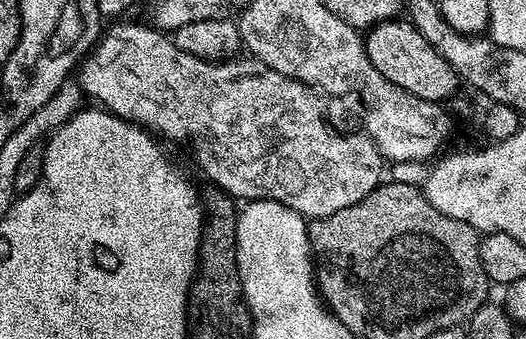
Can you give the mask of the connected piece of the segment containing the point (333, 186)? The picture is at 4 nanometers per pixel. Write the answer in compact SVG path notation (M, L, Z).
M115 25L111 30L109 28L100 36L99 40L95 42L94 48L83 58L81 62L81 70L83 69L83 74L77 78L77 84L84 94L89 98L92 97L92 102L98 103L102 108L112 112L115 116L122 117L123 120L134 121L135 124L142 125L144 128L151 130L152 132L158 133L159 131L163 136L169 139L175 139L177 141L195 141L195 159L198 165L203 169L206 177L211 180L211 183L216 187L223 190L227 196L233 198L237 201L248 201L248 200L271 200L277 201L279 203L285 204L293 211L297 211L304 219L314 219L316 217L324 217L325 215L333 215L333 211L341 211L341 207L353 207L353 203L357 203L361 199L365 199L365 195L369 195L375 188L377 188L385 177L385 158L382 153L380 153L379 148L371 142L371 138L366 135L341 135L333 126L323 123L323 109L321 107L322 100L320 96L314 91L308 88L307 85L301 84L295 78L290 78L281 75L280 72L275 72L269 66L261 64L256 58L252 58L247 55L243 55L243 58L237 59L238 57L231 57L222 61L210 61L207 59L200 59L195 57L192 53L185 53L182 51L176 51L175 42L166 32L160 31L155 27L150 27L149 25Z

